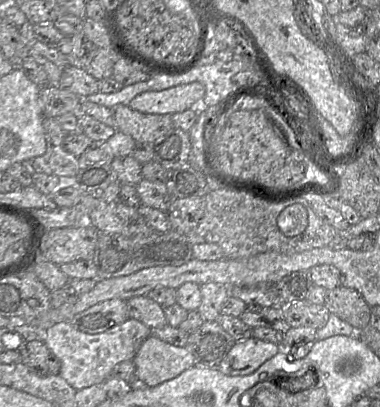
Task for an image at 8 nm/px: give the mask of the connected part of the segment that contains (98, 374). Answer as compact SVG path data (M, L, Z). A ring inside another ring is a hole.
M133 318L97 334L81 332L68 321L62 321L46 329L44 343L60 361L59 375L73 388L83 389L104 383L117 364L133 359L141 343L151 334L148 326Z

